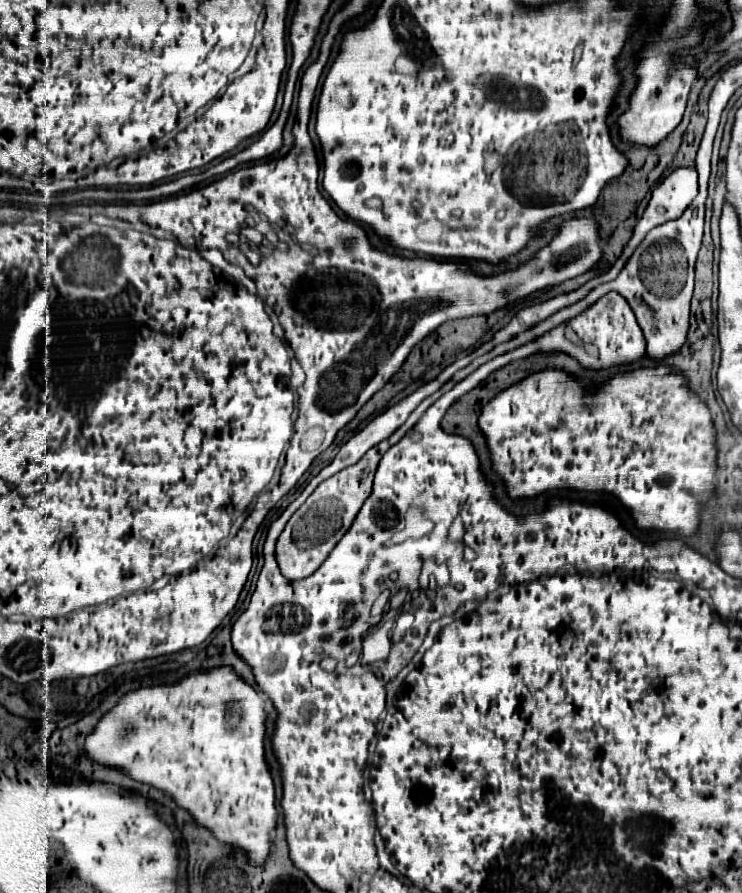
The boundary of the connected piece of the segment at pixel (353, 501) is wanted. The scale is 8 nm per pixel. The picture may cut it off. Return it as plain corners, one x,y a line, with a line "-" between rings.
436,392
432,394
430,398
426,398
412,414
410,418
404,422
404,426
400,426
388,440
380,442
378,446
374,446
372,450
368,450
364,454
364,458
360,462
356,462
354,466
348,466
344,468
342,472
334,474
332,478
324,480
316,490
314,494
302,504
302,508
298,508
292,518
288,520
286,528
282,530
278,542
276,542
276,562
278,562
278,568
282,572
282,576
290,582
296,582
296,580
302,580
302,578
308,578
310,574
314,574
320,564
326,560
326,556
330,554
330,550
340,542
340,538
348,532
348,528
352,526
356,514
360,512
364,500
370,496
372,492
372,480
374,480
374,472
376,472
376,466
380,462
380,458
384,456
384,452
394,446
396,442
400,442
404,438
404,434
420,420
420,416
442,396
444,392

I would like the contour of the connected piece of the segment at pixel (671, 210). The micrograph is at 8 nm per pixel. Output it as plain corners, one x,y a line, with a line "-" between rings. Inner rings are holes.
678,168
678,170
674,170
672,174
668,174
668,176
654,188
652,198
650,198
648,206
646,206
646,210
644,210
644,216
642,216
640,222
636,224
634,236
632,236
630,242
624,246
620,258
614,262
614,266
612,266
610,270
606,270
604,274
600,274
600,276
596,276
594,280
590,280
588,286
594,286
594,288
596,288
598,284
604,284
604,282
614,280
614,278
620,274
620,270
624,268
624,264
628,262
628,258
630,258
634,250
636,250
636,246
644,240
644,236
646,236
652,228
656,228
658,224
664,224
664,222
668,222
668,220
676,220
676,218
680,218
682,212
684,212
684,210
690,206
690,202
696,198
696,194
698,194
698,174
696,174
694,168

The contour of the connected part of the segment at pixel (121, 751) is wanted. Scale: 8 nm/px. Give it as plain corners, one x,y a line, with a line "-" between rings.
214,668
212,672
192,672
190,676
186,676
184,680
180,680
178,684
170,684
170,686
154,686
154,688
140,688
140,690
134,690
130,694
126,694
122,698
122,702
110,710
94,728
94,732
90,736
86,736
86,750
88,750
88,756
94,758
96,762
104,764
104,766
114,766
114,768
120,768
124,770
128,776
132,776
134,780
138,782
144,782
144,784
150,784
150,786
156,786
160,790
166,790
172,794
172,798
178,802
180,808
188,810
194,820
200,824
200,826
206,826
208,830
212,830
212,834
222,840
222,842
230,842
230,844
236,844
244,850
248,850
248,858
252,864
262,864
266,860
266,854
270,852
270,832
274,832
274,826
276,826
276,806
274,806
274,800
276,800
276,794
274,794
274,782
272,782
272,776
270,776
270,770
268,770
268,764
264,760
264,720
266,720
266,714
262,710
262,700
258,696
258,692
248,686
246,682
242,682
234,672
232,668

